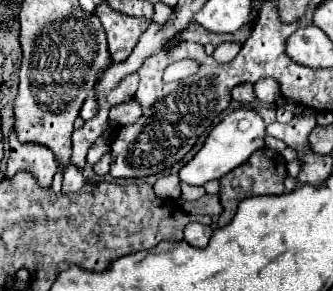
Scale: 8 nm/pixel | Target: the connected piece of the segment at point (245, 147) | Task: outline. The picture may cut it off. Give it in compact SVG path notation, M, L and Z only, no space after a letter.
M234 110L230 112L204 142L204 148L196 152L196 156L178 172L180 180L190 186L202 186L210 180L220 180L224 174L234 170L236 166L244 164L252 152L264 148L264 136L266 136L266 124L254 110Z

